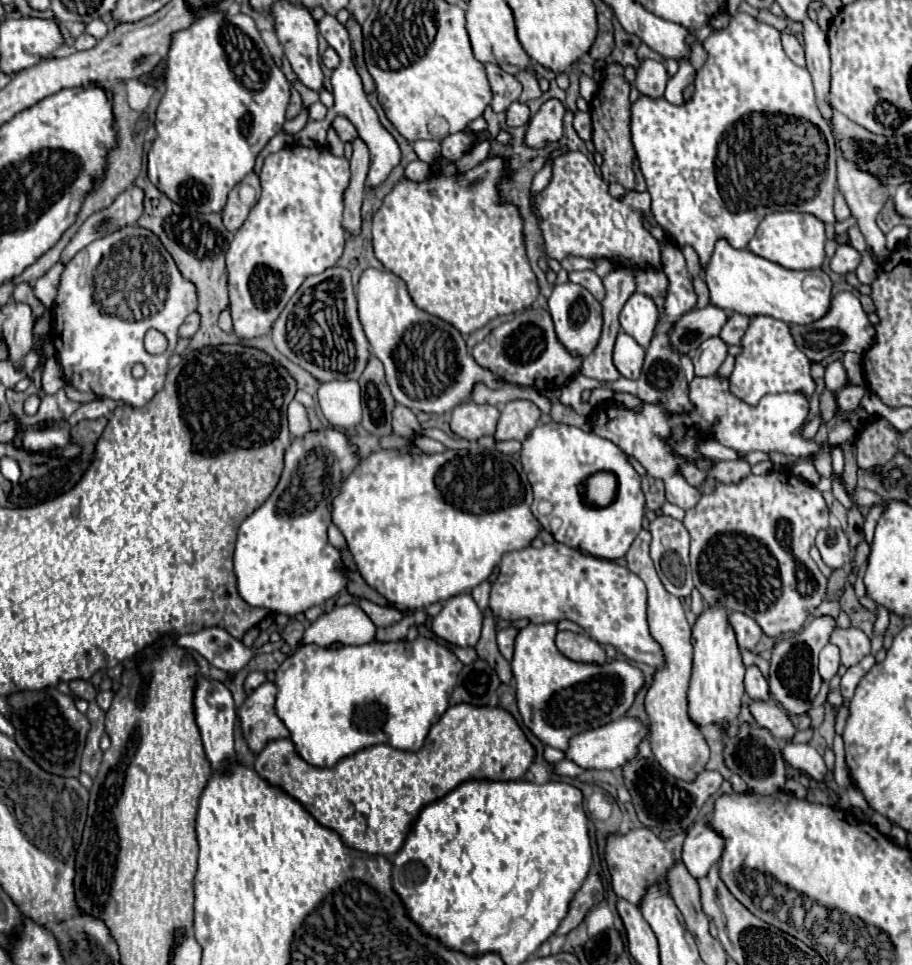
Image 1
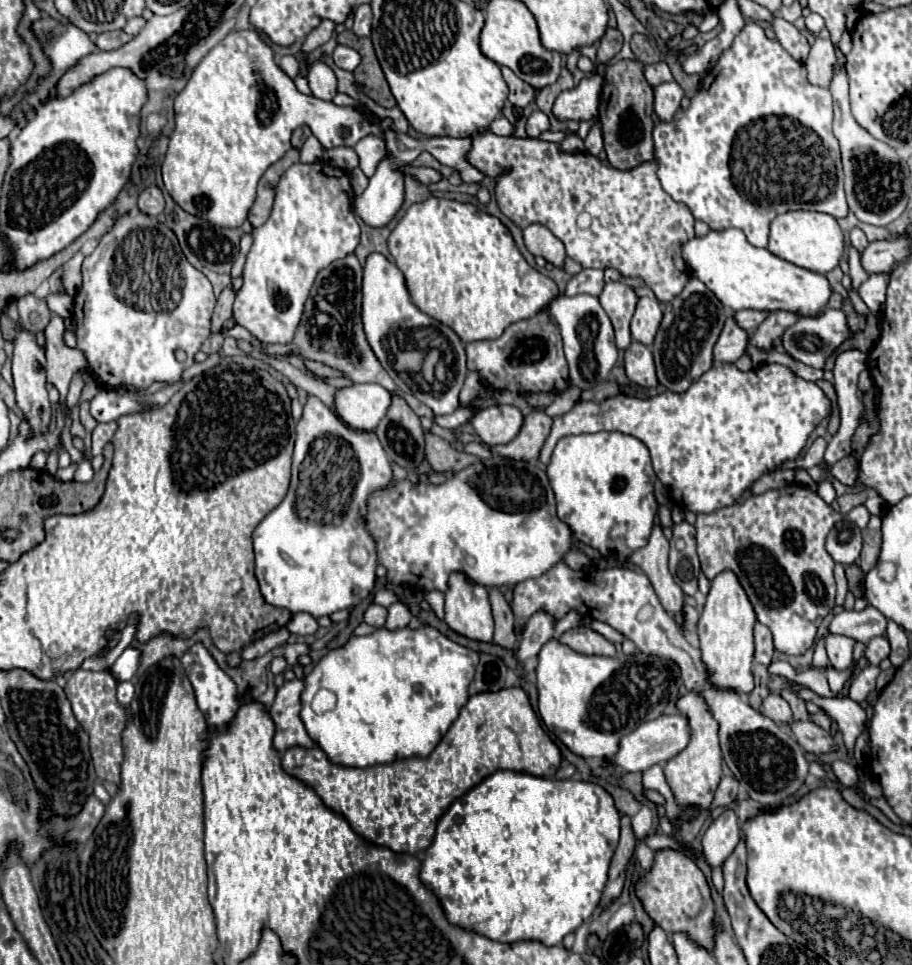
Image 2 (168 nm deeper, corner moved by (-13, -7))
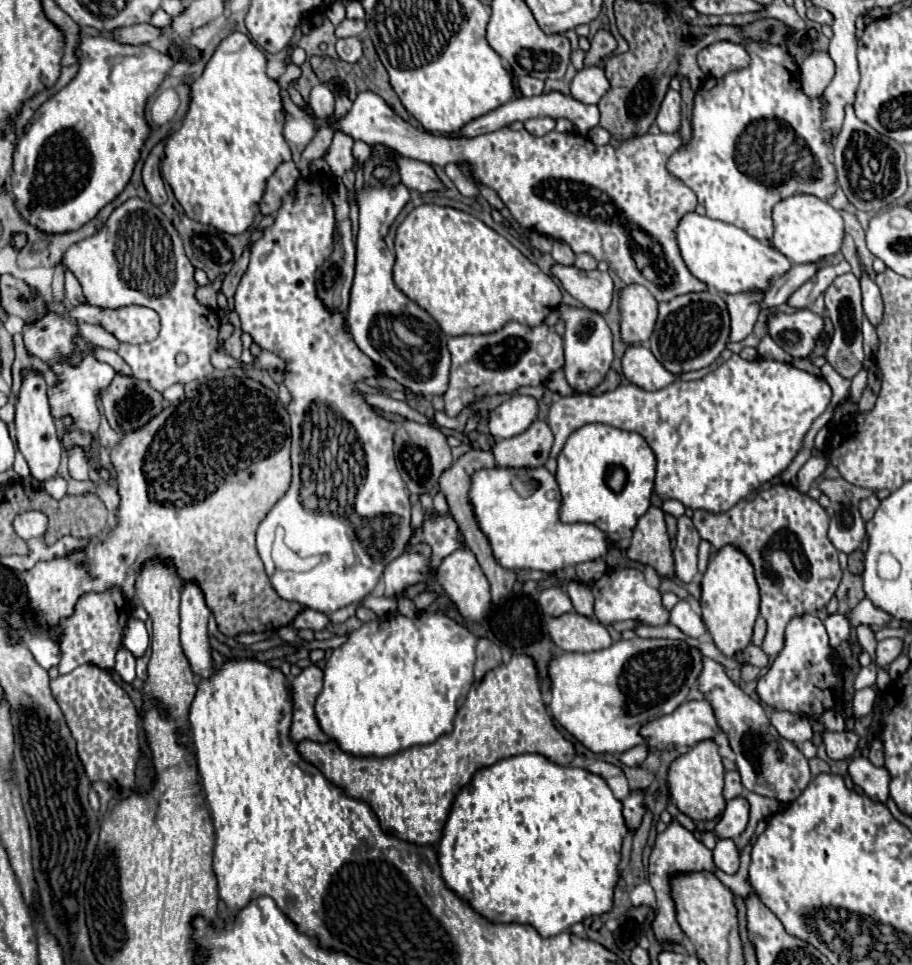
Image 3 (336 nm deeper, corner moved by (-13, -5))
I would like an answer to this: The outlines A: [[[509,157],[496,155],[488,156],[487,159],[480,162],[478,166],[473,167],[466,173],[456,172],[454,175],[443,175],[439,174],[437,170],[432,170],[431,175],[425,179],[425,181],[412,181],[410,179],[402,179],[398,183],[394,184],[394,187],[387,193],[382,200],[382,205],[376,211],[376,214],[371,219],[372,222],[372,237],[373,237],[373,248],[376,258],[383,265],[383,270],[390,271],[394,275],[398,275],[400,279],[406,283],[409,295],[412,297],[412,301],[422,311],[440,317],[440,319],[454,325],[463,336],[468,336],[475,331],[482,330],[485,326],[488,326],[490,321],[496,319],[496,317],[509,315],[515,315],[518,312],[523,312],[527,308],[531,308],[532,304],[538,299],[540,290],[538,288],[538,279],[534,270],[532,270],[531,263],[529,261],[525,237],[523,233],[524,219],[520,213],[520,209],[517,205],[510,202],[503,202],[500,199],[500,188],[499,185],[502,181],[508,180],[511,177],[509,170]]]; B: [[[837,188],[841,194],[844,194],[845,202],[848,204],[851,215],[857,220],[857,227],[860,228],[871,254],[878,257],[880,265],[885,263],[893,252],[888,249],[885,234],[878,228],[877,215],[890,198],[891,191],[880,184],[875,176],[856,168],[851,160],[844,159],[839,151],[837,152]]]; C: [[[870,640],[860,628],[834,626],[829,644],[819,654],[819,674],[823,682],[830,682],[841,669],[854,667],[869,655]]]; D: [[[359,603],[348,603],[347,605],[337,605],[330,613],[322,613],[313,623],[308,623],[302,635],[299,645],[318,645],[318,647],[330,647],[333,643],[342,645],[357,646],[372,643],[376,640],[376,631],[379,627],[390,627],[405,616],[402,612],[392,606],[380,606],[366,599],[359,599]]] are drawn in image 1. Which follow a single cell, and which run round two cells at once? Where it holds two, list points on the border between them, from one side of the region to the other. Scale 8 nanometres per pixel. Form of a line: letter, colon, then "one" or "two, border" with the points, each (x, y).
A: one
B: one
C: two, border (829, 644), (833, 644), (837, 648), (842, 668)
D: two, border (358, 603), (361, 610), (376, 628)

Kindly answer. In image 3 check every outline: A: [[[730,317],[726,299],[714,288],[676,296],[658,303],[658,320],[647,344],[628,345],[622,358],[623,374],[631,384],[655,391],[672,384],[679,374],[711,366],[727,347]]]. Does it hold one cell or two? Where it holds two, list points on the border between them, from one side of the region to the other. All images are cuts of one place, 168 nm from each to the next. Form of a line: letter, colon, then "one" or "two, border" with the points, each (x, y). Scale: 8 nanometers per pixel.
A: two, border (647, 344), (652, 355), (676, 376)

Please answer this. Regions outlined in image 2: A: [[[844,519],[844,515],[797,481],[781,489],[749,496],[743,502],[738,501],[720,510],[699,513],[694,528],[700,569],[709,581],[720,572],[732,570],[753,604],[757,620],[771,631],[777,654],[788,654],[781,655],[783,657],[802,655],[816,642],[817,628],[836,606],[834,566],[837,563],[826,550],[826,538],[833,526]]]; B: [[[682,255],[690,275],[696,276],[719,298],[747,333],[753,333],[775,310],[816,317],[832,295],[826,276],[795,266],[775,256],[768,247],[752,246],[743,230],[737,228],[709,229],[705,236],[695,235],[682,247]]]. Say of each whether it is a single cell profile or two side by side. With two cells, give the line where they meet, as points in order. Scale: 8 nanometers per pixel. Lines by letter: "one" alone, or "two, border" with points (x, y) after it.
A: one
B: two, border (731, 312), (749, 308), (764, 309), (769, 313)

